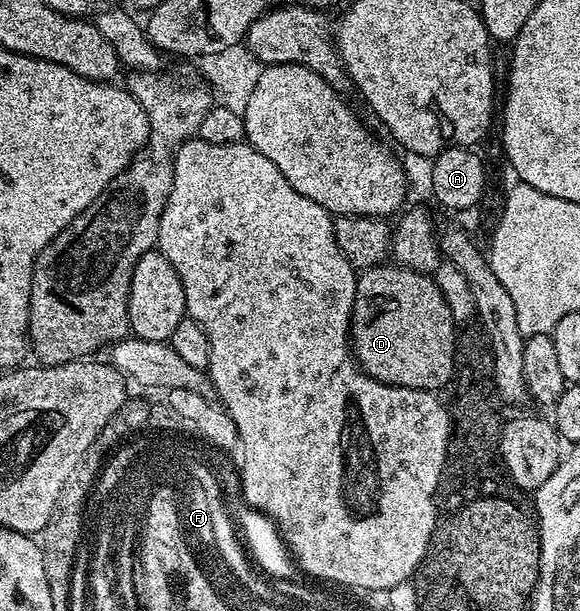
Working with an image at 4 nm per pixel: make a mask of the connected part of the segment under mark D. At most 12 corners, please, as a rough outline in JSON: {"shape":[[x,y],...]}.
{"shape":[[428,273],[357,276],[349,341],[388,386],[449,377],[456,326]]}

